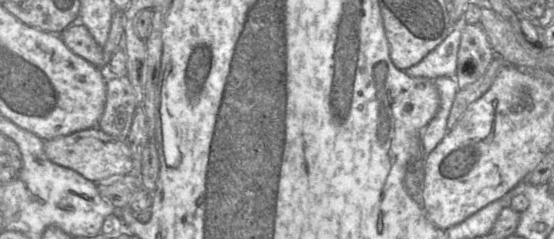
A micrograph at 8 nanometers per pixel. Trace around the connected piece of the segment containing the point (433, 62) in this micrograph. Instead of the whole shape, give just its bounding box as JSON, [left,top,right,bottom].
[403,25,461,80]

